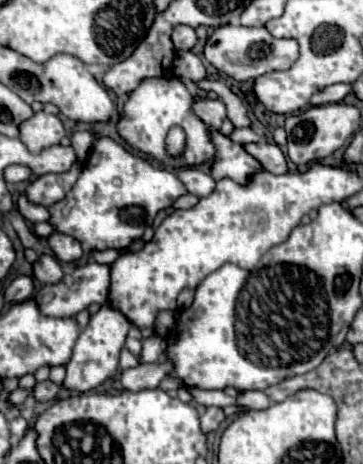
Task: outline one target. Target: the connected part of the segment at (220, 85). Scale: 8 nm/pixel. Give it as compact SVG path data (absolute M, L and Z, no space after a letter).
M198 80L196 86L200 90L214 90L218 94L218 98L226 104L226 110L228 110L228 118L230 122L236 126L236 128L242 128L242 126L250 126L250 120L248 120L248 114L246 114L246 108L244 104L240 102L238 96L234 96L230 92L230 88L224 84L224 82L218 82L218 80Z

